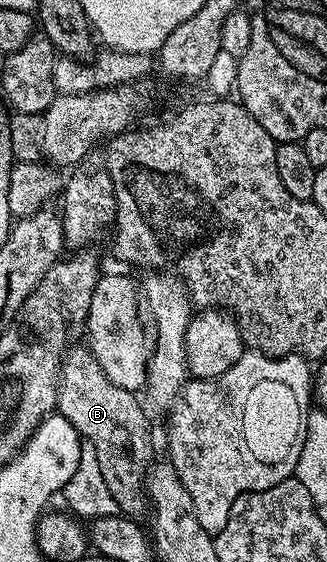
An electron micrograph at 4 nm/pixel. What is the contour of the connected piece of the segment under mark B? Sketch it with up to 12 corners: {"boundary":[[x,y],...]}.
{"boundary":[[86,345],[61,359],[56,411],[98,457],[118,511],[147,512],[149,420]]}

